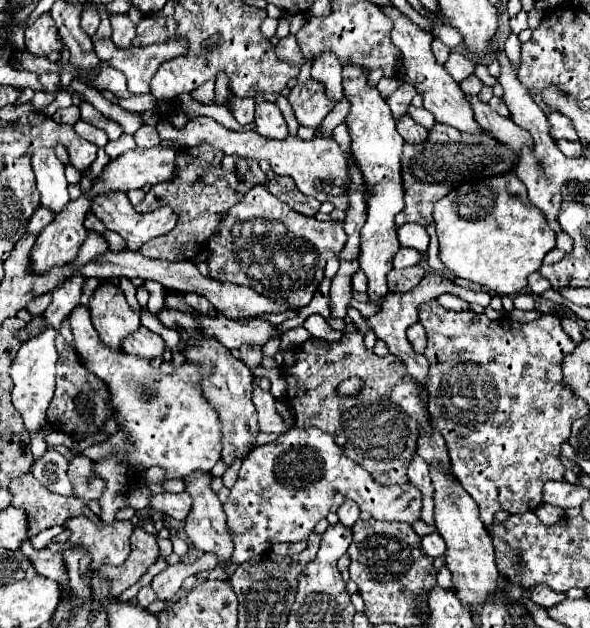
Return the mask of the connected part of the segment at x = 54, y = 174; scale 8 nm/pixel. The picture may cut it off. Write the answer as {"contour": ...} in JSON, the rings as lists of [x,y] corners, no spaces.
{"contour":[[[40,148],[32,154],[32,168],[36,174],[42,204],[50,208],[54,214],[58,214],[70,200],[64,164],[56,158],[52,148]]]}

